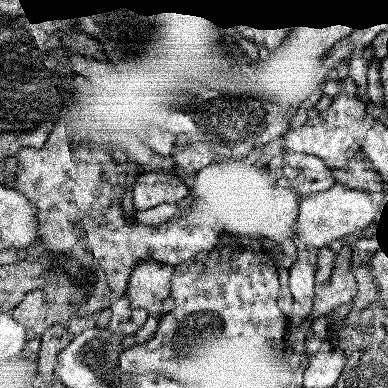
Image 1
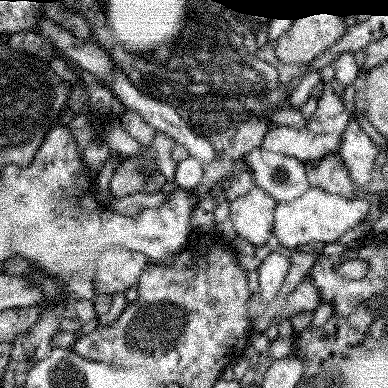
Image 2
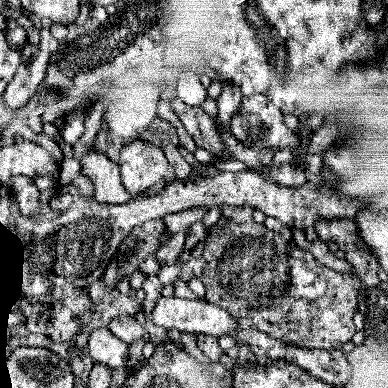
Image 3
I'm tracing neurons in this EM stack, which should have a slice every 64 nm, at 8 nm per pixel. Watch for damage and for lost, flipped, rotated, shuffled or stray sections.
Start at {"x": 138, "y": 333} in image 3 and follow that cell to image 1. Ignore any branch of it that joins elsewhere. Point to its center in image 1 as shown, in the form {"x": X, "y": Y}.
{"x": 320, "y": 372}

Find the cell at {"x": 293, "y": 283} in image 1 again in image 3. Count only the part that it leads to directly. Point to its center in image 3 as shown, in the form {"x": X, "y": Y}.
{"x": 106, "y": 175}

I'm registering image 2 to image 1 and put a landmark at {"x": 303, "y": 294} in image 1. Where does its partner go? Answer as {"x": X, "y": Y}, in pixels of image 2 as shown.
{"x": 270, "y": 295}

